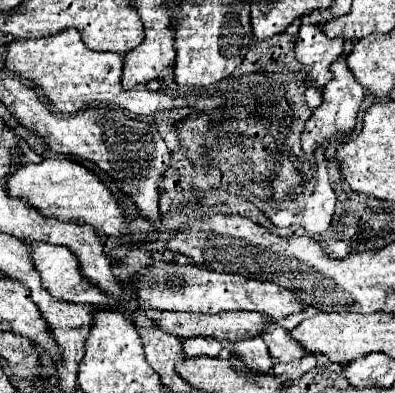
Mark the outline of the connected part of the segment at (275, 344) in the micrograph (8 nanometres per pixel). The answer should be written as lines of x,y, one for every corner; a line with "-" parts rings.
274,321
266,323
266,331
262,331
260,337
266,341
270,355
272,357
280,357
280,361
284,361
284,363
300,359
302,355
306,355
304,347
300,347
290,337
290,331
284,329
284,327
280,327
280,325
276,325

